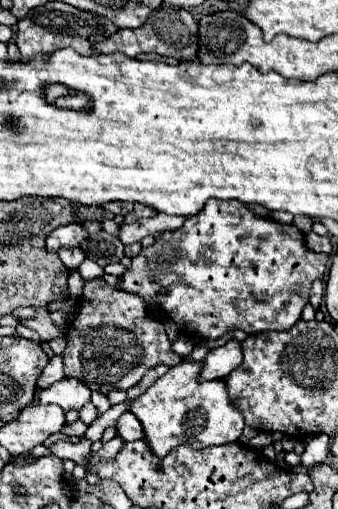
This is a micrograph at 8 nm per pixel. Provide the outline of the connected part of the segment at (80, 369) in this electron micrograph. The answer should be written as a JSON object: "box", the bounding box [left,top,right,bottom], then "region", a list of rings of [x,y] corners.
{"box":[63,278,181,394],"region":[[[103,278],[85,282],[79,312],[67,326],[67,348],[63,354],[65,376],[77,378],[87,388],[107,394],[111,390],[129,390],[157,364],[175,366],[181,360],[173,352],[163,324],[147,316],[143,298],[117,290]]]}

